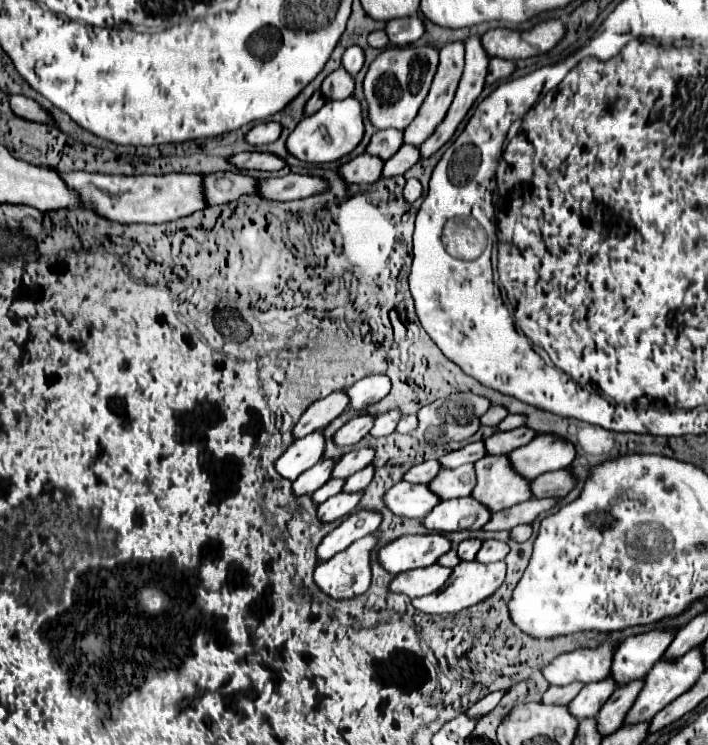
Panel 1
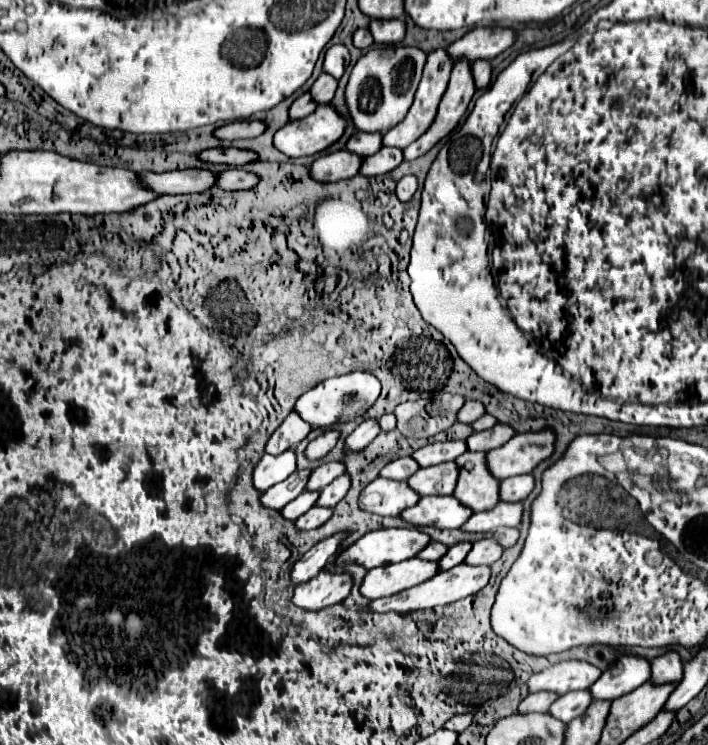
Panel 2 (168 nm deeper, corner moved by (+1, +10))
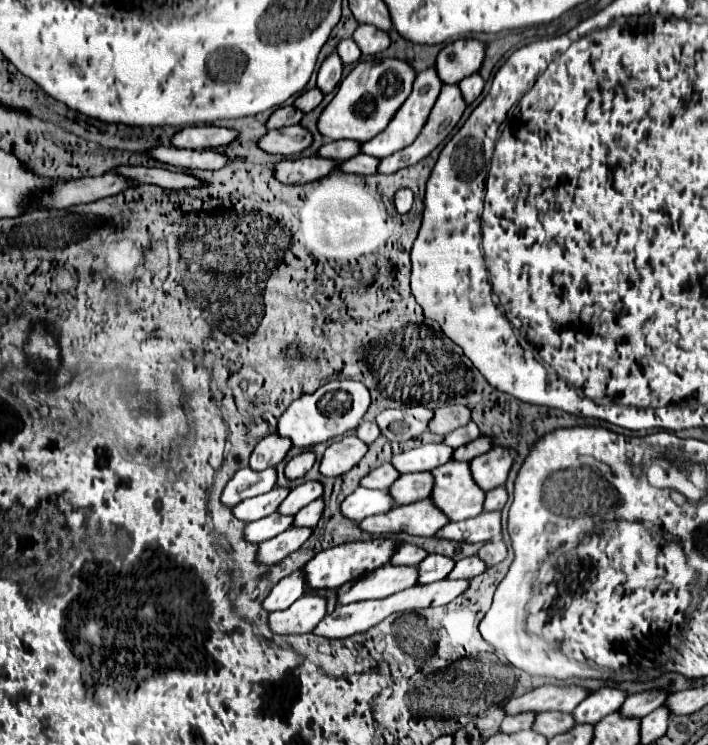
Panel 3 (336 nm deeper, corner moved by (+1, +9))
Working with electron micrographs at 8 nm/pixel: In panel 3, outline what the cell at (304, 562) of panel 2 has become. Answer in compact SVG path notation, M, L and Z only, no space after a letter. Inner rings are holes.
M298 569L292 575L280 579L274 589L270 591L270 595L266 597L266 601L262 603L266 611L276 611L276 609L286 609L288 605L292 605L298 597L302 597L306 591L304 585L304 571Z

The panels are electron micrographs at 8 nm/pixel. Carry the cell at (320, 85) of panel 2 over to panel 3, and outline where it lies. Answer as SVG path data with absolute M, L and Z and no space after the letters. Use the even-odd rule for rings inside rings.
M314 87L314 89L310 89L310 91L306 91L306 93L302 93L298 99L296 99L296 107L298 109L302 109L304 113L310 113L312 109L316 109L320 103L322 103L322 99L324 99L324 93L318 89L318 87Z

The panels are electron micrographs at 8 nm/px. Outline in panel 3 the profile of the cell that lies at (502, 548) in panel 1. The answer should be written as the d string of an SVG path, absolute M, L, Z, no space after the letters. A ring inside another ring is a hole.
M472 555L472 557L466 557L466 559L458 561L456 567L452 569L452 573L448 577L450 579L472 579L472 577L484 573L486 567L488 565L478 555Z

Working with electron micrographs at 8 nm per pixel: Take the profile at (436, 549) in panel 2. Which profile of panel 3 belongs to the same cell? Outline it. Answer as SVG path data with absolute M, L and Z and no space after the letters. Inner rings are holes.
M400 545L400 549L396 551L396 557L392 557L392 565L418 565L420 561L424 561L424 557L428 557L428 551L416 545Z

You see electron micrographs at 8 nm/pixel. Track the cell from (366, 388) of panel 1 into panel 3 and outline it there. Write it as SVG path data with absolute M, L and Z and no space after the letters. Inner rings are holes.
M354 379L330 381L316 389L312 395L302 395L288 405L278 421L278 433L290 437L294 447L312 447L316 443L340 437L358 427L370 407L370 391Z

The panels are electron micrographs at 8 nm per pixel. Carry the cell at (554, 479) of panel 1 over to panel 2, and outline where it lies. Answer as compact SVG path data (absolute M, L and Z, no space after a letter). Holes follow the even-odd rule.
M532 474L512 476L500 482L500 500L502 502L522 502L534 488Z

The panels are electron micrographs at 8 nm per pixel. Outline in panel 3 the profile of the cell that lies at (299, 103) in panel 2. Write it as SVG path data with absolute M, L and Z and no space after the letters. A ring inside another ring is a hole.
M284 105L280 109L276 109L272 113L272 117L268 119L268 129L280 129L280 127L288 127L288 125L298 125L304 117L304 111L300 111L294 105Z

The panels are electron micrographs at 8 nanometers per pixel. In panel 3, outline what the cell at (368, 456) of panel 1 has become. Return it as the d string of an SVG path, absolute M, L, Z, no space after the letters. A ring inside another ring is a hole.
M304 481L302 485L294 487L292 493L286 497L284 505L280 505L278 513L284 515L296 515L298 509L306 507L310 501L318 499L324 493L324 485L320 481Z

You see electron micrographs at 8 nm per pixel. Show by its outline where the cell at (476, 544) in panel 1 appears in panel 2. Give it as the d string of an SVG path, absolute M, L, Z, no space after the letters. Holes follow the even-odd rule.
M460 542L460 544L450 546L450 548L448 548L448 552L438 560L440 570L448 570L448 568L454 568L456 564L464 562L464 558L466 558L466 554L468 554L468 550L470 550L470 548L472 548L472 544L470 544L470 542Z

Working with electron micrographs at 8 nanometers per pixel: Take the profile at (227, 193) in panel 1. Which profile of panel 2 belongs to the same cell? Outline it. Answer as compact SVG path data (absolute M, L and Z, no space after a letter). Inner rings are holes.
M178 170L178 172L144 172L138 174L140 184L144 188L152 188L160 194L190 194L190 192L204 192L214 186L214 174L208 170Z

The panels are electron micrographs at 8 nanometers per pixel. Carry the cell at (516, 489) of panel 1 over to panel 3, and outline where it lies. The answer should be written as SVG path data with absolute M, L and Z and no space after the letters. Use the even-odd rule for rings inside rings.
M448 461L440 465L440 469L432 469L432 475L436 477L436 489L432 491L432 501L434 505L444 511L444 515L450 521L464 521L470 517L476 517L484 511L484 497L486 493L476 485L470 473L470 463L468 461Z

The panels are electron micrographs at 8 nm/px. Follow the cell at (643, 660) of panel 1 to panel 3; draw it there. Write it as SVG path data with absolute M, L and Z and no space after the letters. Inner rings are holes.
M600 687L598 691L590 693L574 711L574 719L578 723L592 723L596 725L600 719L604 719L608 713L614 713L622 707L628 693L624 689L612 689L612 687Z

